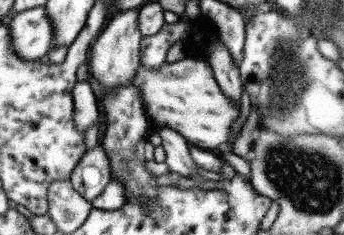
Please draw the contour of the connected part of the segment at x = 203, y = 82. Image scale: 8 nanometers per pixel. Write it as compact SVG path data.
M189 56L173 63L166 62L157 69L141 64L130 83L139 88L151 124L175 130L197 148L217 152L219 146L223 147L228 140L230 126L239 116L239 106L220 90L212 67L199 57Z

